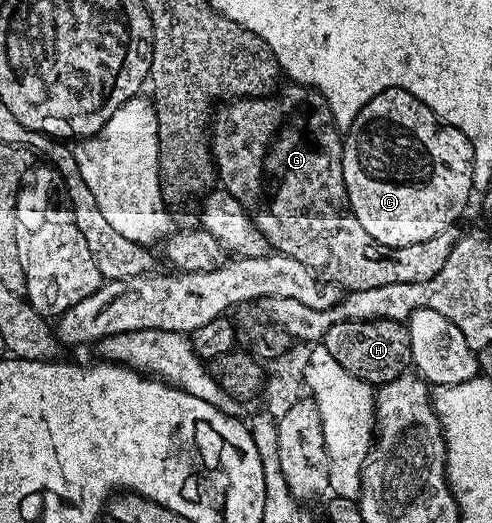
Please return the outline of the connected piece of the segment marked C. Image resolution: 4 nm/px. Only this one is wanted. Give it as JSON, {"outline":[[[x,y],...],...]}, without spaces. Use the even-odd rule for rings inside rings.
{"outline":[[[398,87],[387,89],[355,117],[347,129],[341,148],[343,157],[343,181],[349,194],[349,210],[371,233],[375,241],[392,247],[415,245],[415,241],[427,241],[439,233],[450,230],[453,222],[465,211],[473,190],[473,146],[468,137],[447,125],[419,97]]]}

